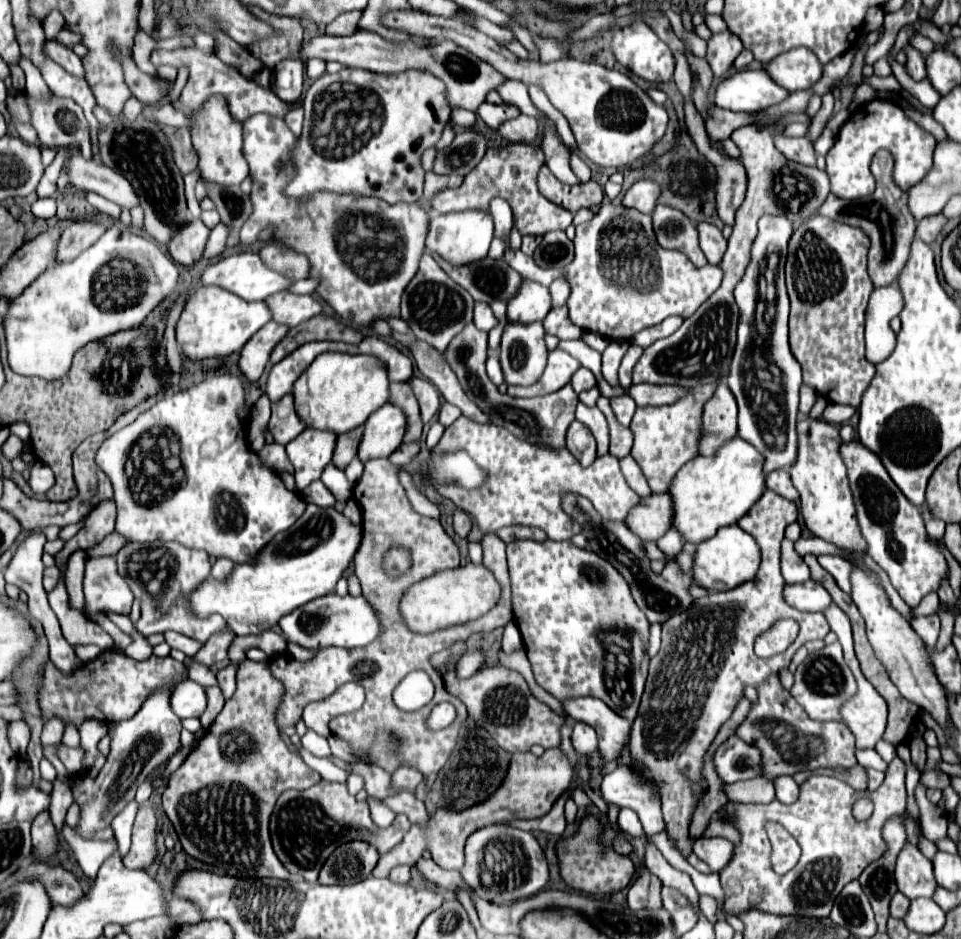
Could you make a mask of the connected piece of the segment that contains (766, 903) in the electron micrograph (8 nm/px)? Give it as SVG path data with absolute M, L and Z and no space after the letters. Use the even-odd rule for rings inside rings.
M896 757L886 771L884 783L872 793L854 791L848 783L836 777L812 775L800 785L800 797L792 805L784 805L778 799L766 805L728 801L718 813L724 813L726 821L736 821L736 829L740 829L740 845L734 845L732 861L728 861L718 873L724 889L722 911L726 915L738 915L756 905L756 909L778 917L828 917L842 887L852 879L858 879L860 873L886 851L882 825L888 817L904 813L906 809L904 777L906 763ZM864 795L874 801L874 813L868 821L854 821L852 805ZM766 821L782 823L802 849L798 865L786 875L776 875L772 871L772 849L764 831Z

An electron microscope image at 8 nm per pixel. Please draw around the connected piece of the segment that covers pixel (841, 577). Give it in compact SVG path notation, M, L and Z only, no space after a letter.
M818 555L818 563L836 579L838 587L850 593L850 569L852 565L838 555Z

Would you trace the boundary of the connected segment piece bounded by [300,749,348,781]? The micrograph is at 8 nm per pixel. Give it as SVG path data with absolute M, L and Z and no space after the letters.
M302 749L300 755L306 761L306 765L310 765L312 769L316 769L326 781L346 781L348 779L348 773L344 769L336 767L334 763L330 763L328 759L318 759L318 757L310 755L306 749Z

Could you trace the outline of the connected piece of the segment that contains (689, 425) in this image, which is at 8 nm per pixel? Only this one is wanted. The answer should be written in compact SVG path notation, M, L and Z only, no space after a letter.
M704 385L692 389L692 395L676 401L674 405L658 405L658 407L648 405L636 409L630 423L630 429L634 433L634 447L630 455L640 465L652 493L666 493L676 471L686 461L700 455L698 451L702 437L700 417L702 417L702 407L712 393L714 393L714 385Z

